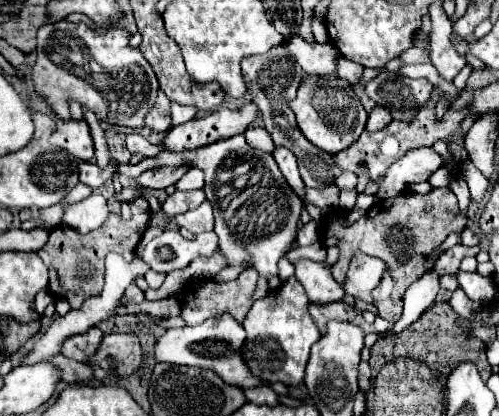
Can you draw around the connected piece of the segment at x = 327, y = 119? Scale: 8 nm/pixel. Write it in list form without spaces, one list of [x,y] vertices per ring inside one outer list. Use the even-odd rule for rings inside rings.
[[[305,77],[303,85],[297,91],[297,97],[289,103],[297,117],[297,125],[301,133],[321,151],[325,153],[339,153],[347,149],[365,129],[367,123],[367,113],[353,93],[353,87],[349,81],[339,79],[339,77]]]

